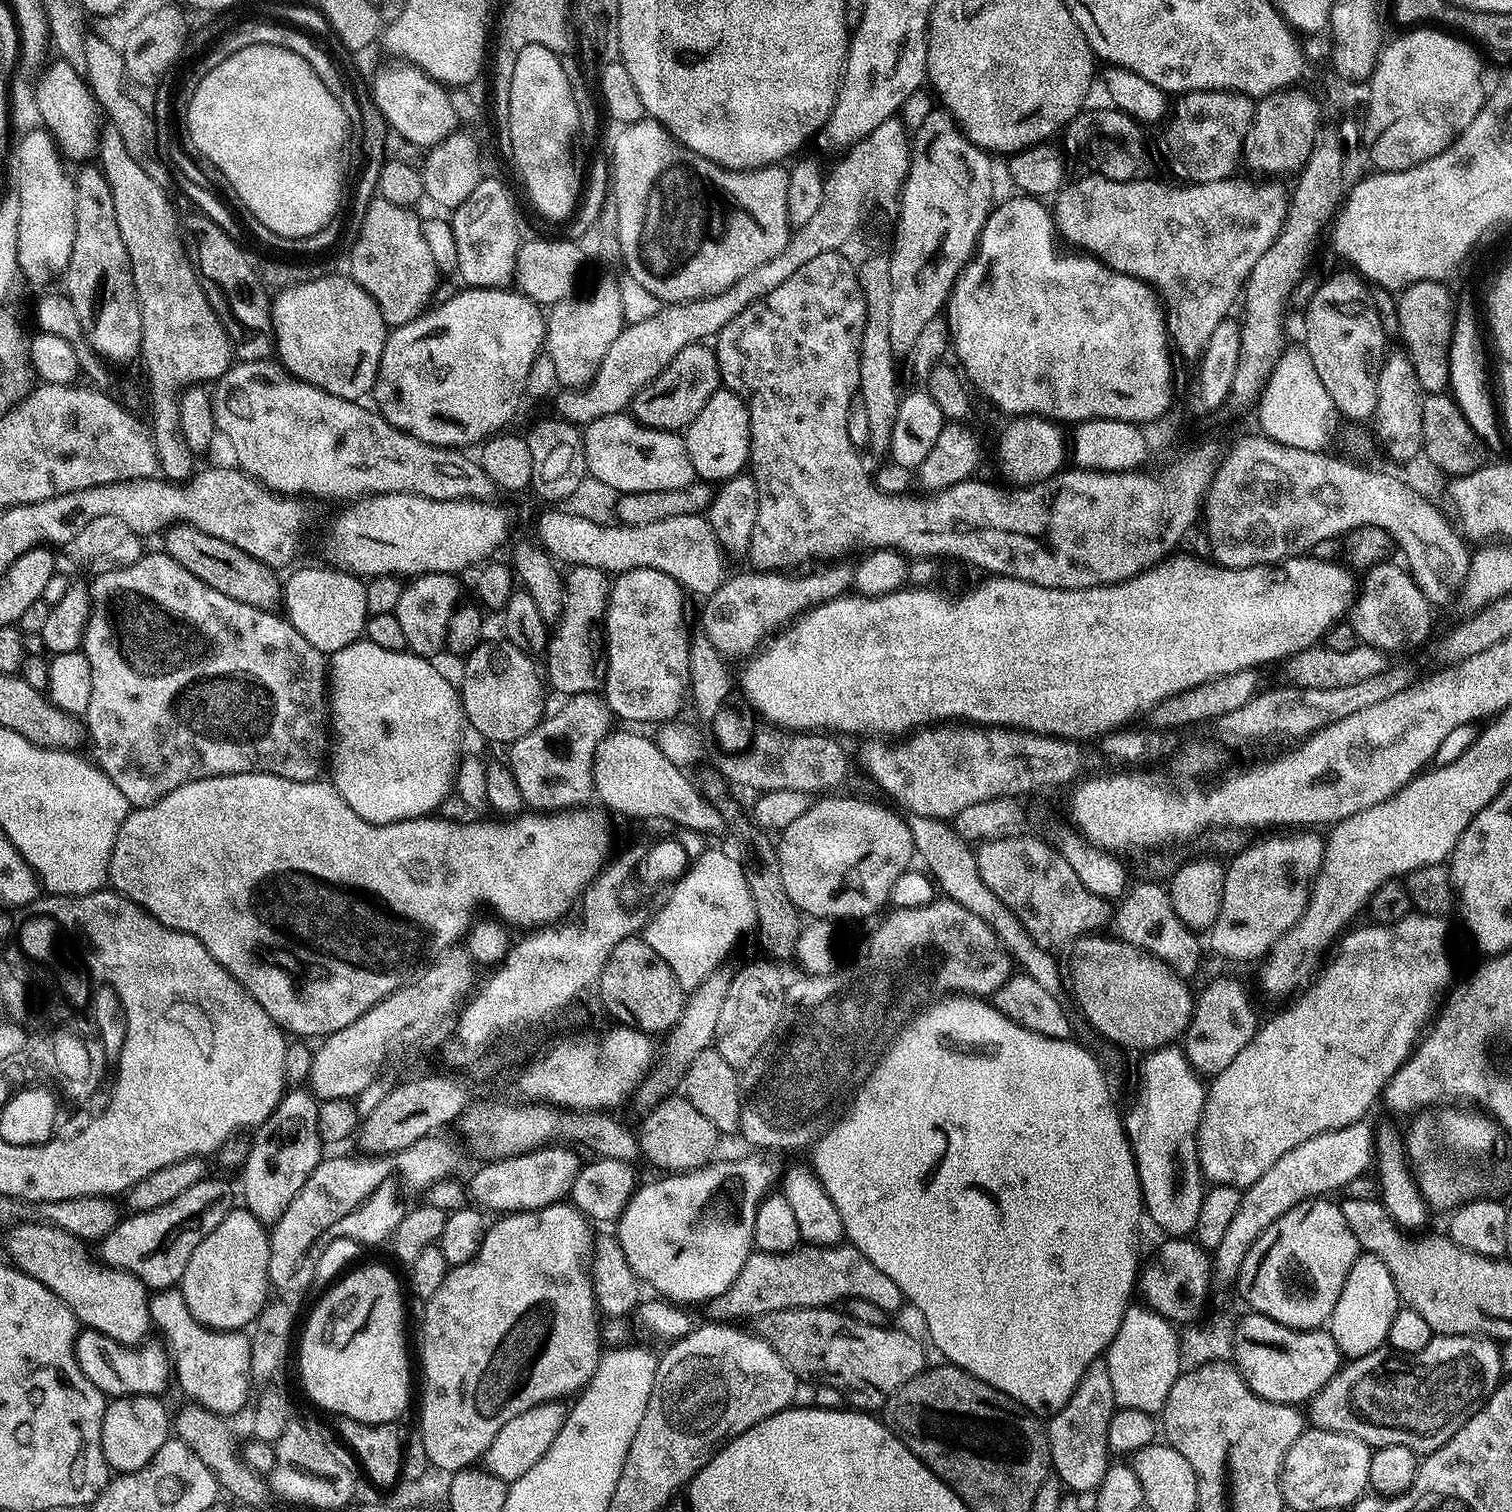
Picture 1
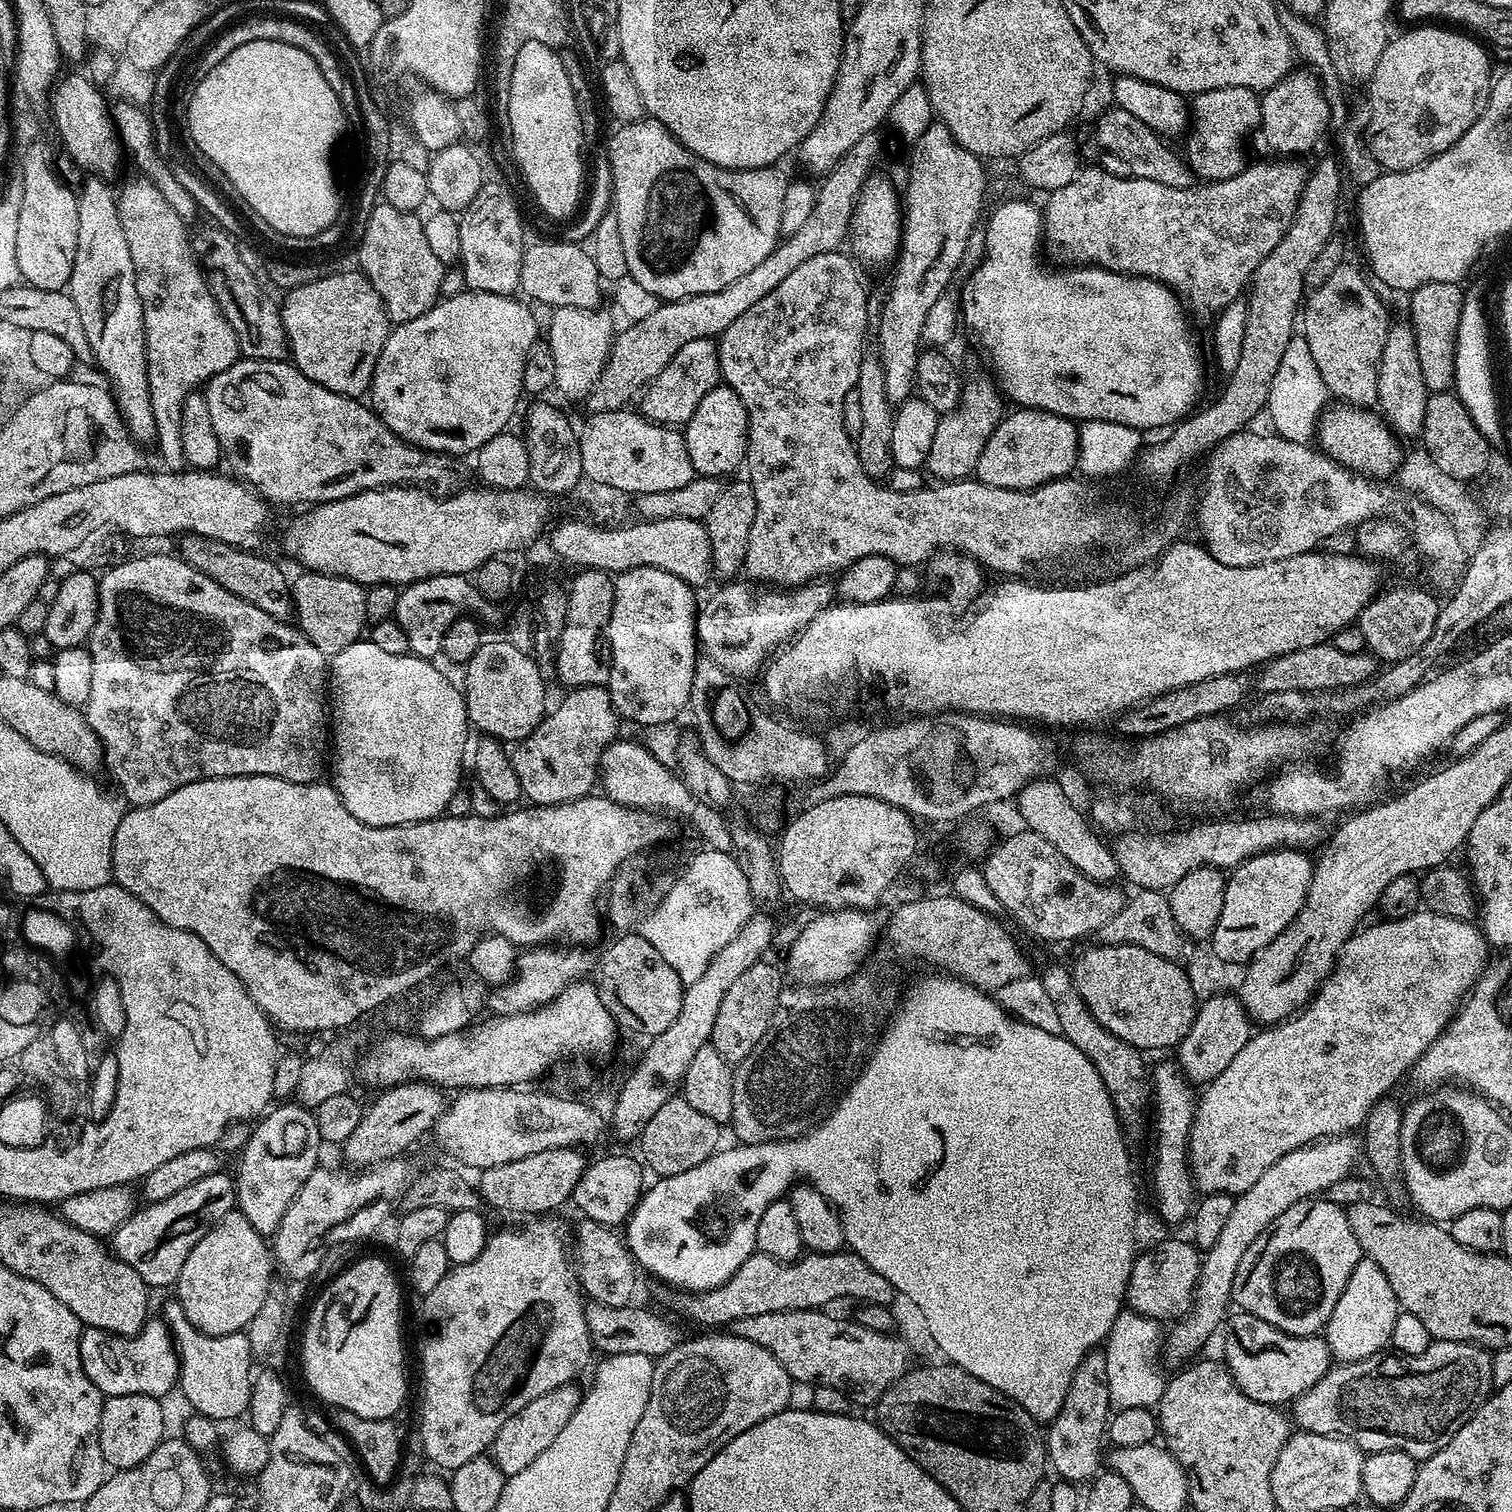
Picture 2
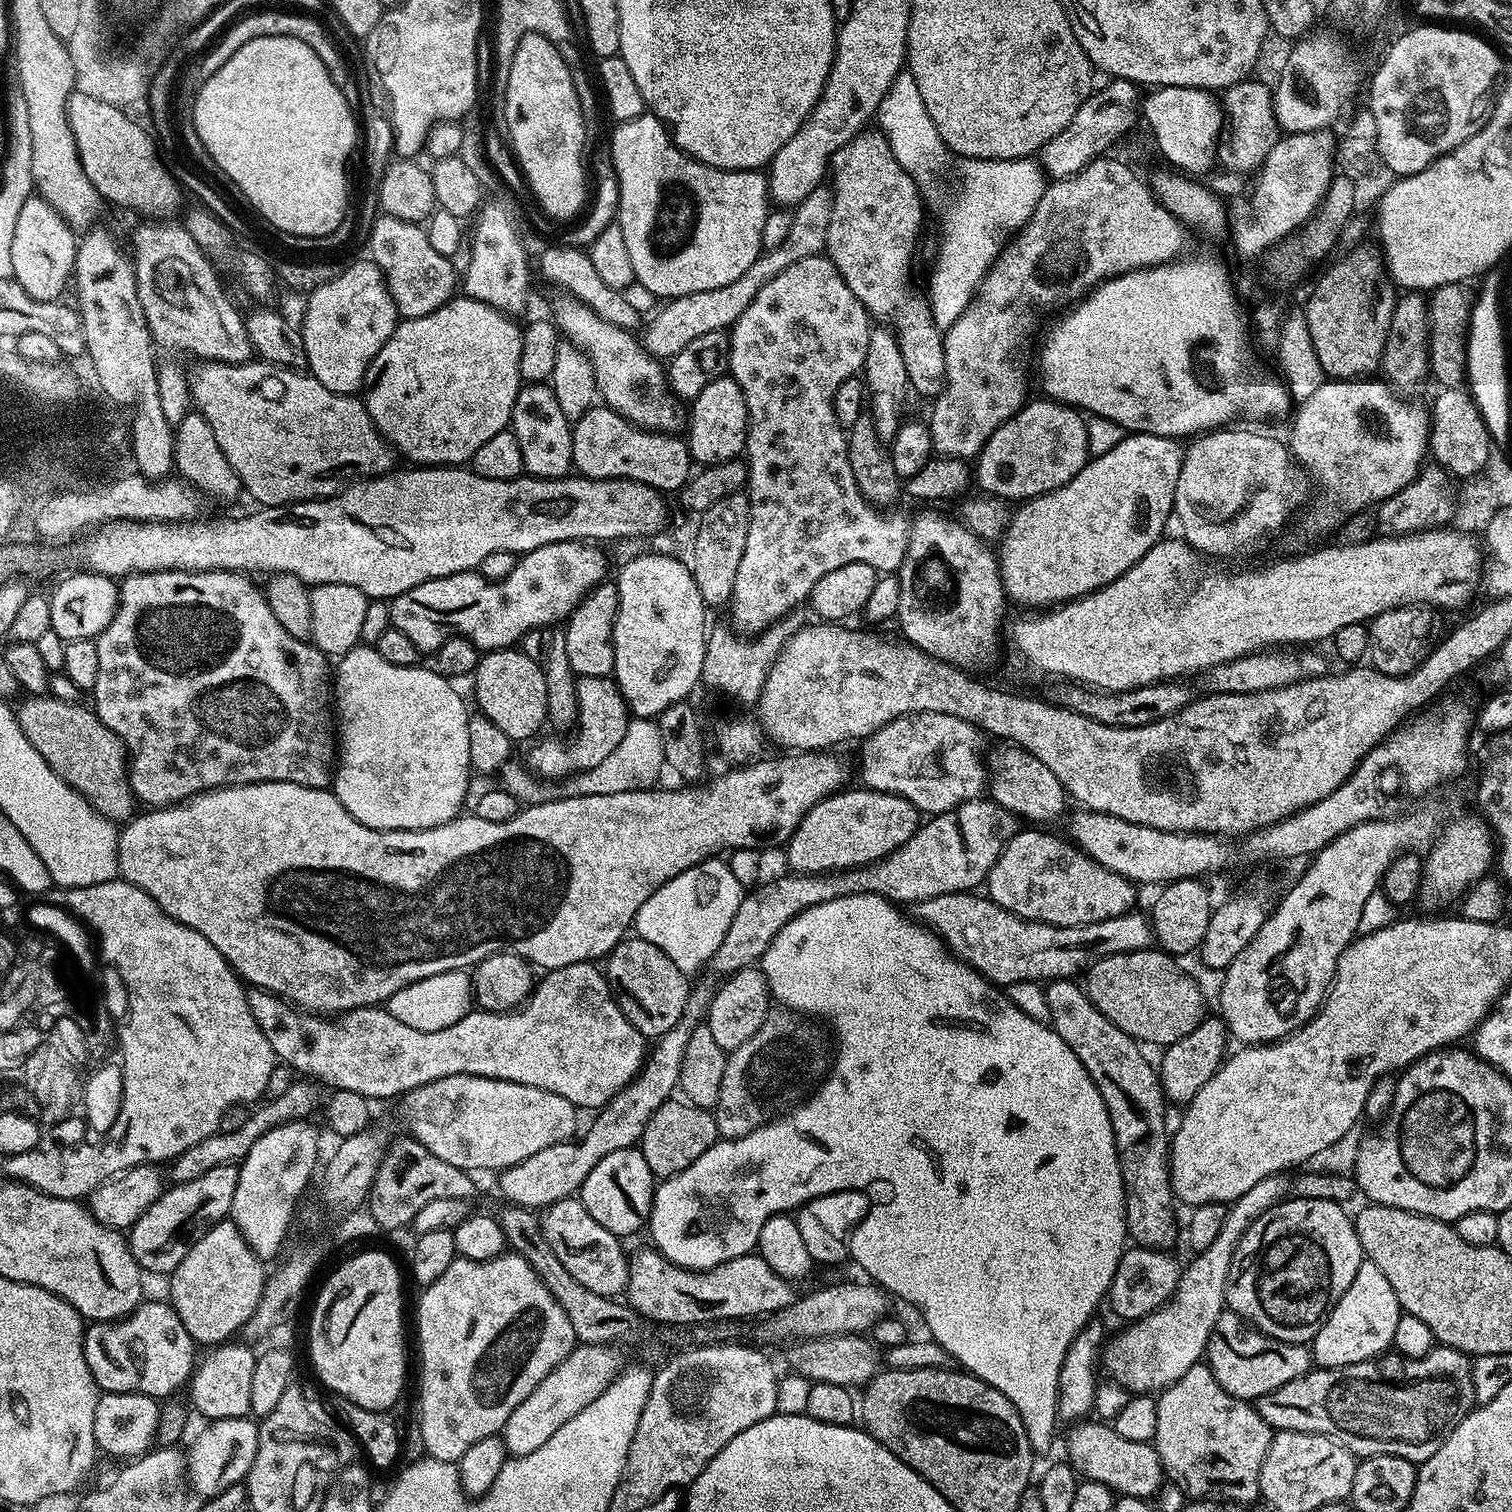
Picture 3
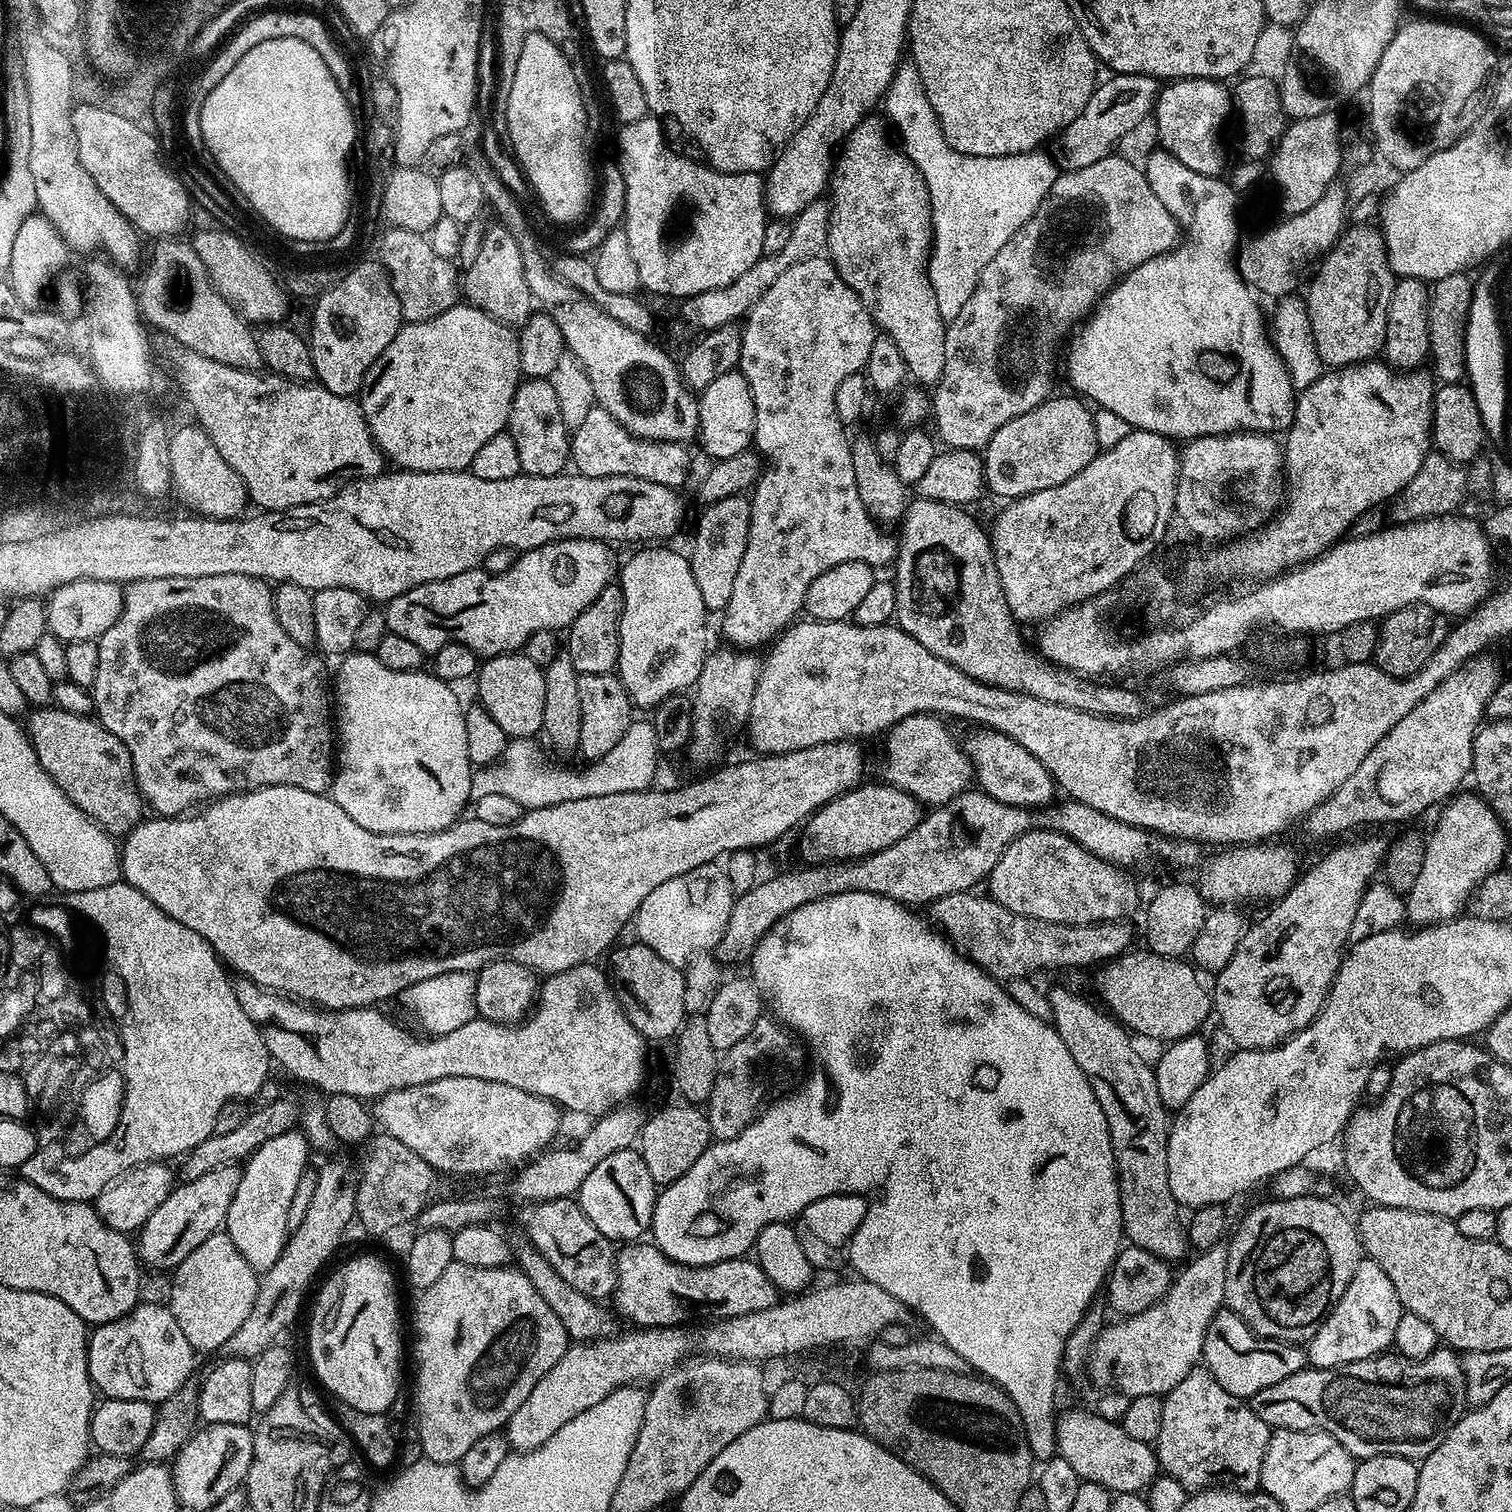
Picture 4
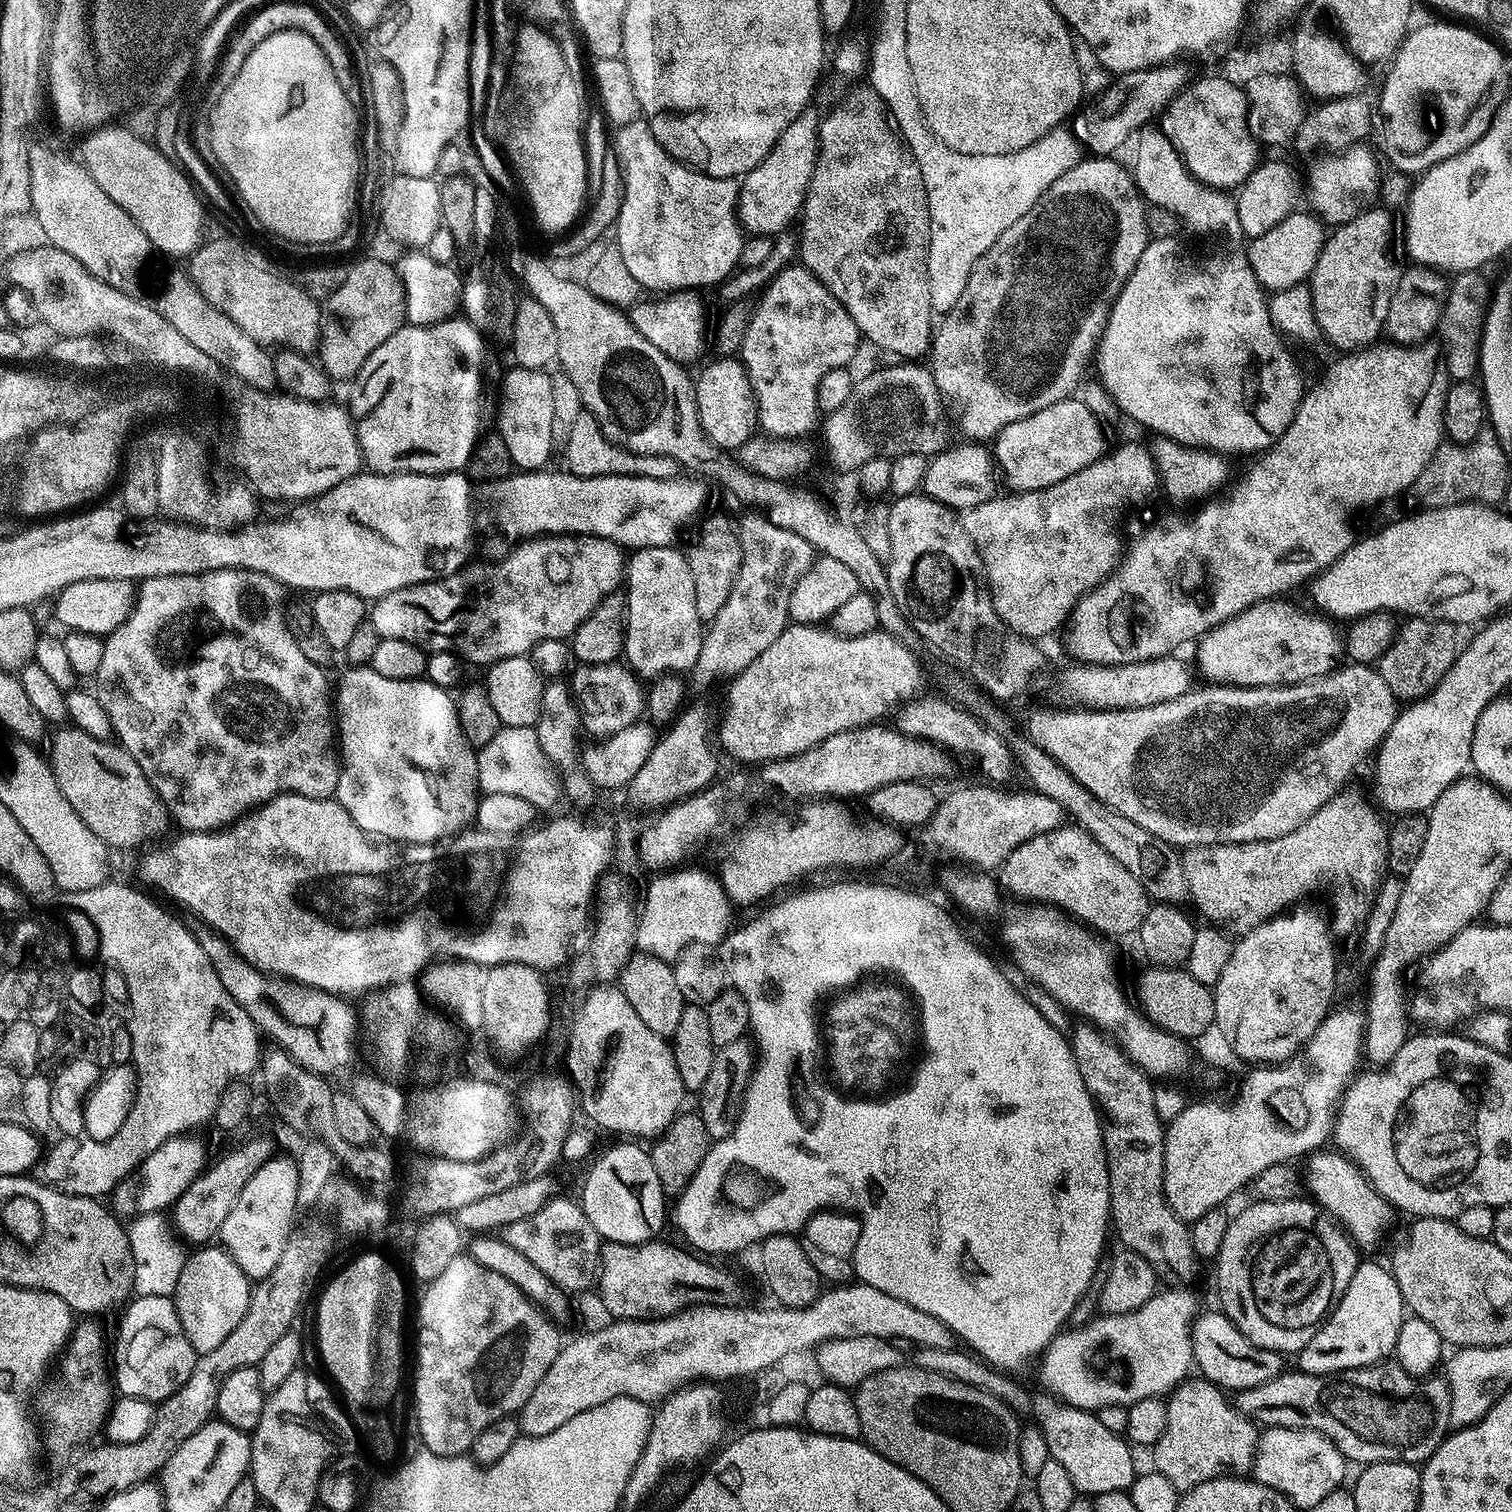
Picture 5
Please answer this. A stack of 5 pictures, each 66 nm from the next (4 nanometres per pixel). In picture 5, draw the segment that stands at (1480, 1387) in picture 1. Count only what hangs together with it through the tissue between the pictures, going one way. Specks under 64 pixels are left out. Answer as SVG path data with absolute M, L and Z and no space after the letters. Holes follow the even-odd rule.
M1381 1362L1378 1364L1368 1364L1364 1368L1351 1368L1345 1372L1332 1372L1328 1376L1319 1376L1318 1374L1306 1374L1299 1370L1285 1370L1279 1376L1274 1377L1270 1382L1266 1382L1262 1386L1254 1386L1253 1388L1243 1389L1239 1393L1240 1397L1235 1397L1234 1403L1240 1409L1240 1413L1247 1416L1249 1420L1260 1426L1270 1428L1309 1428L1315 1432L1320 1432L1323 1436L1329 1436L1334 1442L1334 1446L1338 1446L1338 1450L1344 1455L1345 1461L1352 1462L1357 1460L1357 1465L1377 1464L1378 1462L1394 1462L1401 1460L1407 1464L1419 1465L1428 1459L1430 1454L1434 1454L1434 1450L1445 1436L1449 1435L1452 1428L1451 1418L1451 1398L1452 1390L1447 1379L1443 1375L1429 1374L1423 1378L1412 1376L1406 1370L1402 1370L1402 1366L1395 1362Z

